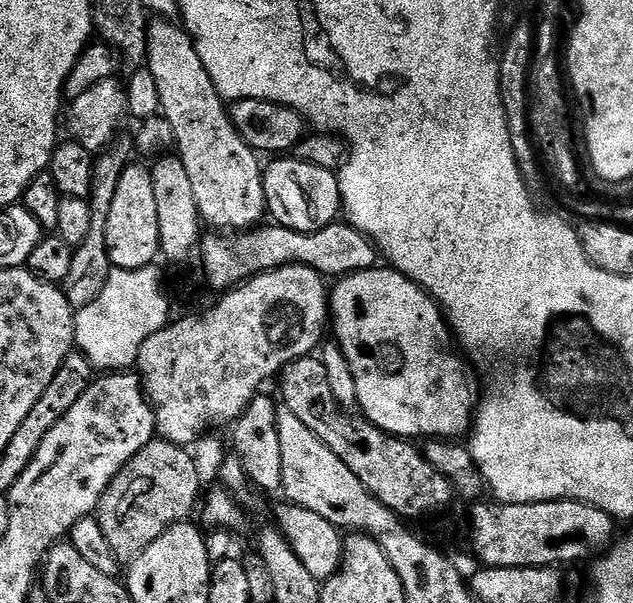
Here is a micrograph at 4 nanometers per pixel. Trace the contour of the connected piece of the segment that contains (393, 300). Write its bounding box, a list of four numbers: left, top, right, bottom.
[330,268,474,439]

